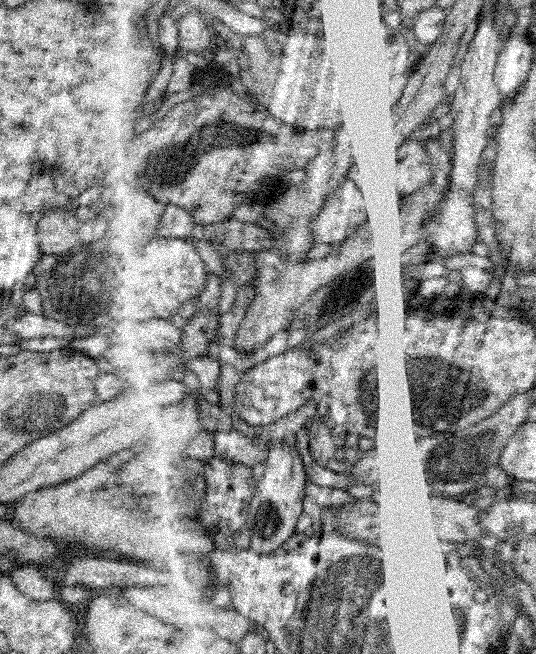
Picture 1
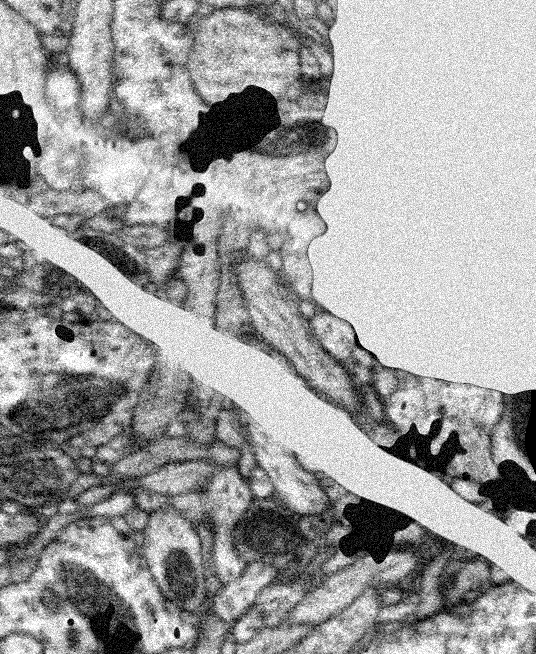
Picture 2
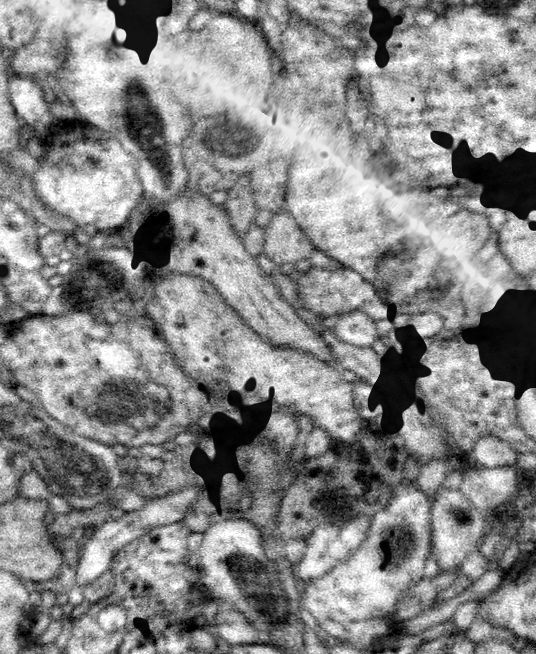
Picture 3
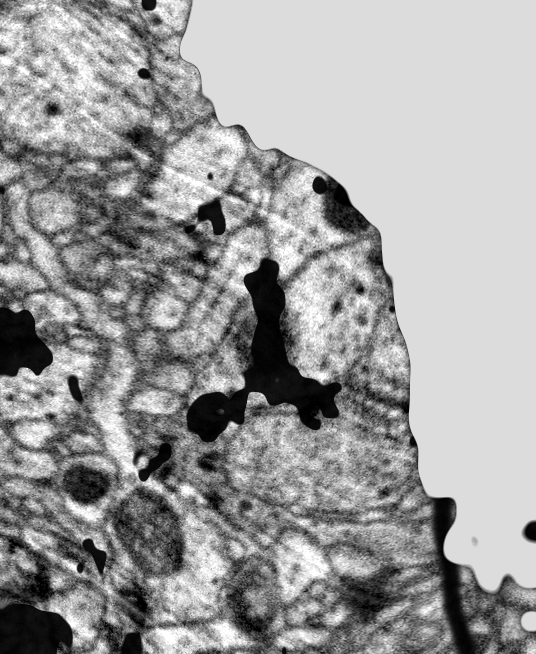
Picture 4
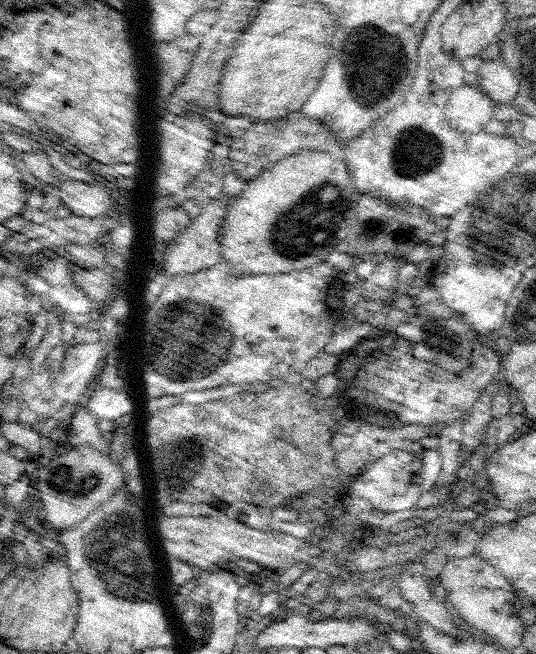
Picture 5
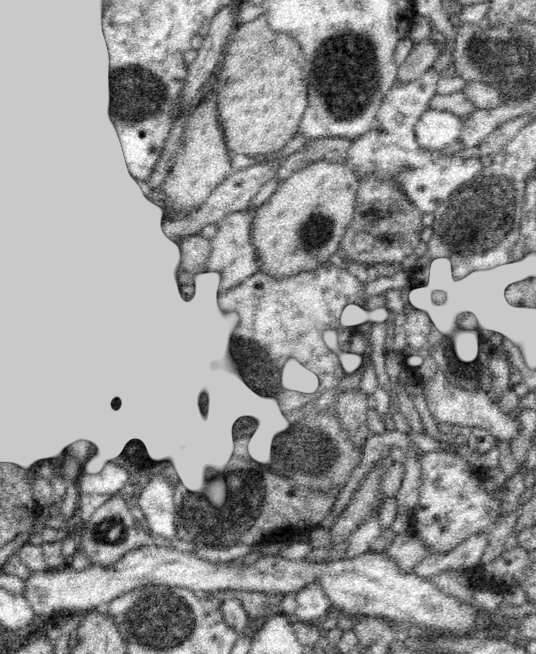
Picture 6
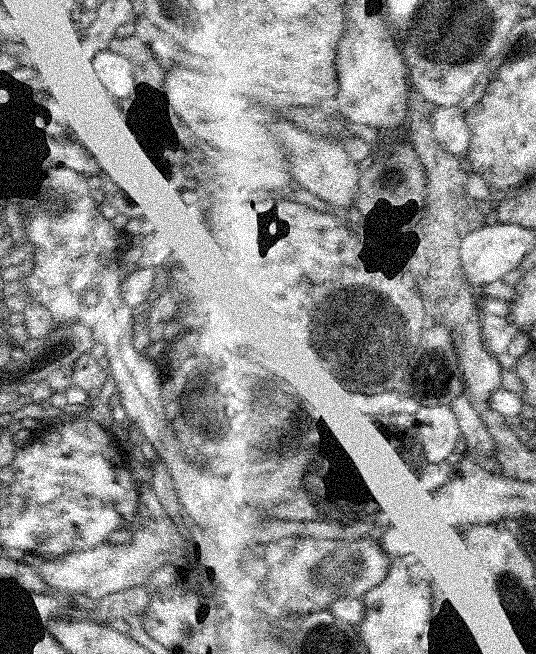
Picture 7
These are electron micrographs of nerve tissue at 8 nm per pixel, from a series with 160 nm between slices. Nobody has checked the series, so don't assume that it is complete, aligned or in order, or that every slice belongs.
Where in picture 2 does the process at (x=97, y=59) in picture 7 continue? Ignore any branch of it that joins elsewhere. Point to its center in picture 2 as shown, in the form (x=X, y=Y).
(x=61, y=88)

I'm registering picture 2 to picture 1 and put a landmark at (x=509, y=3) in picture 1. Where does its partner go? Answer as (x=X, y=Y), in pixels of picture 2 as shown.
(x=72, y=12)

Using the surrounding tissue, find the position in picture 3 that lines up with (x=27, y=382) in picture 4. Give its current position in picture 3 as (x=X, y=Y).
(x=479, y=386)

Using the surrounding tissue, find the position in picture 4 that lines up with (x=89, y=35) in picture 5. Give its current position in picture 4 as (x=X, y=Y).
(x=60, y=31)

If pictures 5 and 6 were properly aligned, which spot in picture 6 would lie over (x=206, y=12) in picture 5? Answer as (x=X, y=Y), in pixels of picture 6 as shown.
(x=192, y=52)

